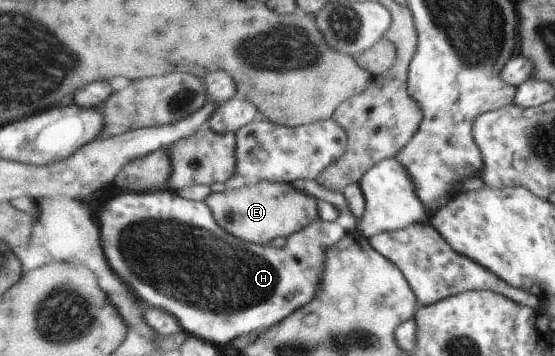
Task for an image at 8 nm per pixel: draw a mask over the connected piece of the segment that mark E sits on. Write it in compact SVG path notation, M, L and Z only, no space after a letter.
M266 181L213 192L204 202L212 209L223 229L254 244L269 245L275 238L289 237L319 220L319 199L284 181Z

